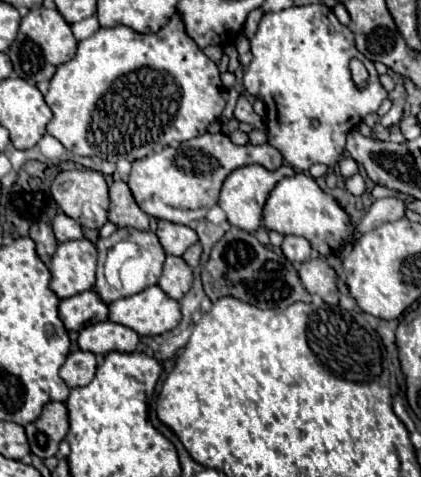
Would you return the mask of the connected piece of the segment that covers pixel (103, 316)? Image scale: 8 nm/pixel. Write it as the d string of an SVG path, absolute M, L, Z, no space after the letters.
M95 290L81 292L77 296L61 300L59 316L67 330L83 330L87 324L103 322L109 318L107 304L97 296Z

